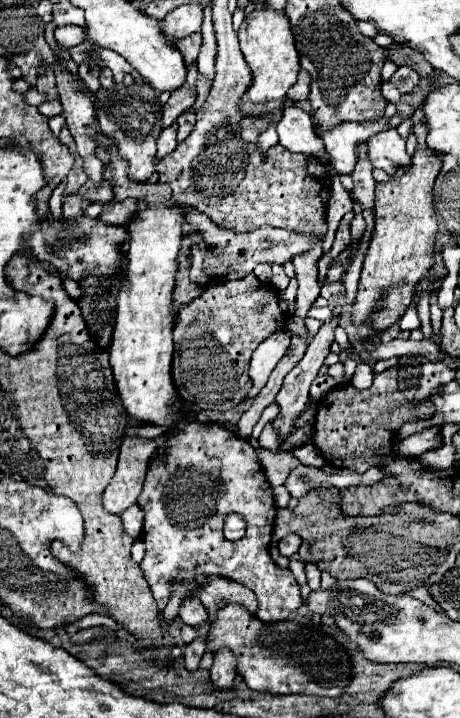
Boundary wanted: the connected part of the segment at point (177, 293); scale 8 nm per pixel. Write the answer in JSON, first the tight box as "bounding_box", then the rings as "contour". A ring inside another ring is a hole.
{"bounding_box":[174,236,204,312],"contour":[[[184,236],[182,238],[182,248],[180,248],[180,254],[178,254],[178,274],[176,274],[176,288],[174,288],[174,312],[180,310],[182,304],[190,302],[192,298],[200,296],[204,286],[198,286],[198,284],[192,284],[188,280],[188,268],[190,268],[190,246],[192,242]]]}

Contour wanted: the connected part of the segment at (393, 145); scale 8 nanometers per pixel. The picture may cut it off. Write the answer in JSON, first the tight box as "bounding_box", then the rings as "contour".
{"bounding_box":[368,128,412,174],"contour":[[[388,128],[376,136],[372,136],[368,142],[368,158],[374,168],[382,168],[388,174],[396,174],[402,166],[404,170],[410,168],[412,158],[406,152],[404,138],[396,132],[396,128]]]}

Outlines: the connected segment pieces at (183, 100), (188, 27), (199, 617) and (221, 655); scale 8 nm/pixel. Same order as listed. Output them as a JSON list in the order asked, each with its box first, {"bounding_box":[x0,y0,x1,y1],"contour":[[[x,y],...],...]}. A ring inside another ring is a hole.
[{"bounding_box":[162,86,196,128],"contour":[[[188,86],[174,90],[170,100],[162,108],[162,128],[170,126],[184,110],[188,110],[194,104],[194,100],[196,100],[196,92],[190,90]]]},{"bounding_box":[162,4,202,46],"contour":[[[200,4],[178,6],[162,20],[162,34],[166,42],[170,42],[170,46],[176,46],[176,40],[200,32],[200,24],[202,24]]]},{"bounding_box":[178,598,204,626],"contour":[[[186,598],[184,600],[184,608],[180,608],[178,616],[184,624],[190,624],[190,626],[196,626],[200,622],[204,622],[204,604],[200,608],[200,602],[196,598]]]},{"bounding_box":[210,648,236,690],"contour":[[[220,648],[216,654],[214,654],[214,664],[210,668],[210,678],[212,678],[212,684],[220,690],[226,690],[226,688],[232,688],[234,686],[234,678],[236,678],[236,660],[234,660],[234,654],[228,650],[228,648]]]}]

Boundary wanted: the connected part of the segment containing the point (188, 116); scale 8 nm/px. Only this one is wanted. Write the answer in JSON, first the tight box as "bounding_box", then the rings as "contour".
{"bounding_box":[176,112,194,142],"contour":[[[184,112],[176,122],[178,122],[178,138],[176,140],[182,142],[194,128],[194,114],[192,112]]]}

